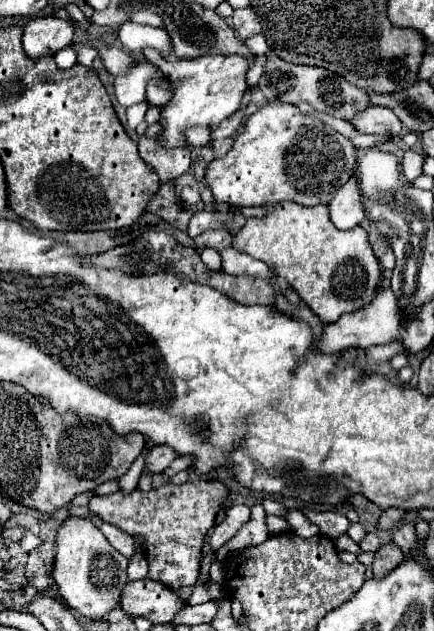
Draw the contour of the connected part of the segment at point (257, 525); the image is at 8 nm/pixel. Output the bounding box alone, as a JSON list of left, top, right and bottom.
[218,506,268,560]

